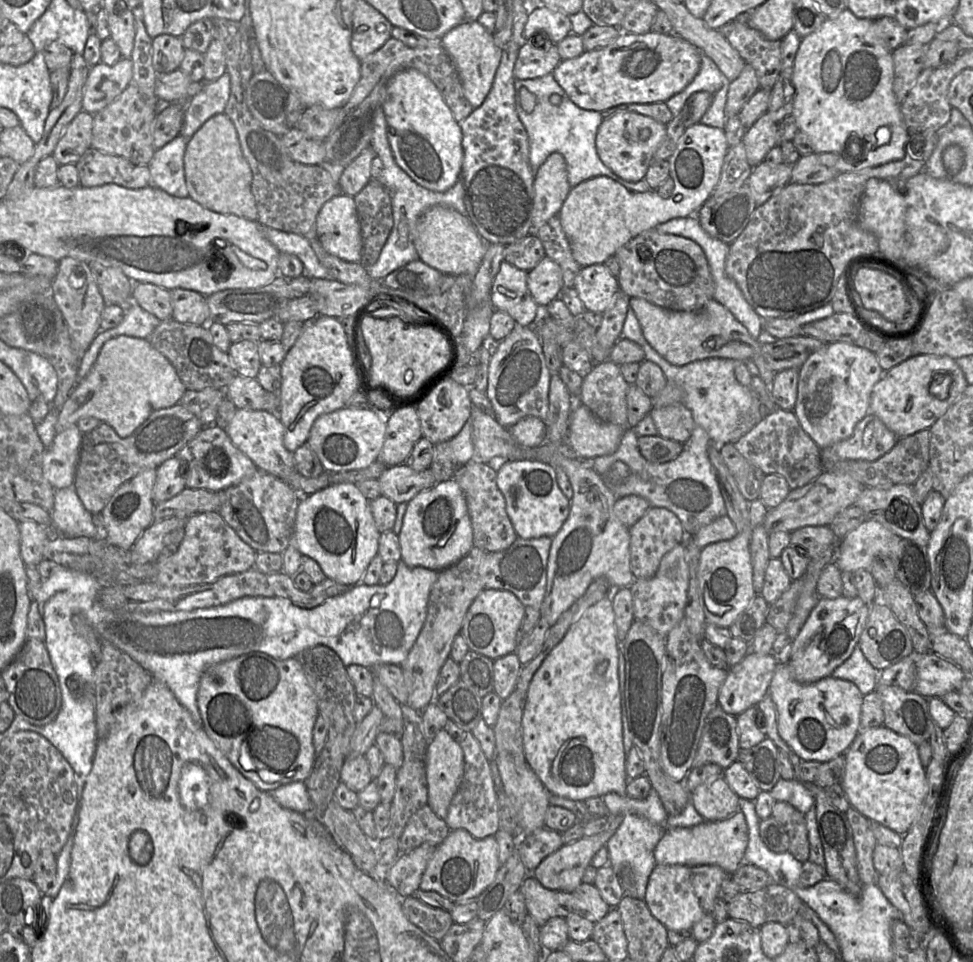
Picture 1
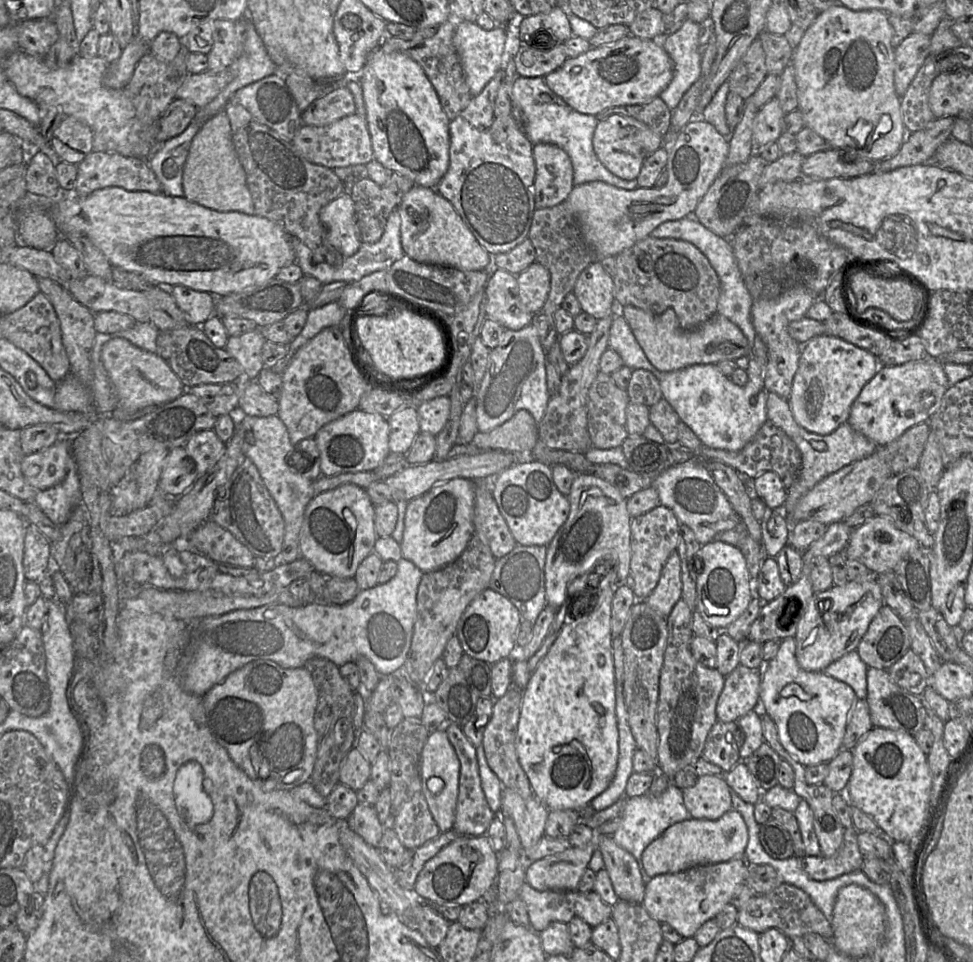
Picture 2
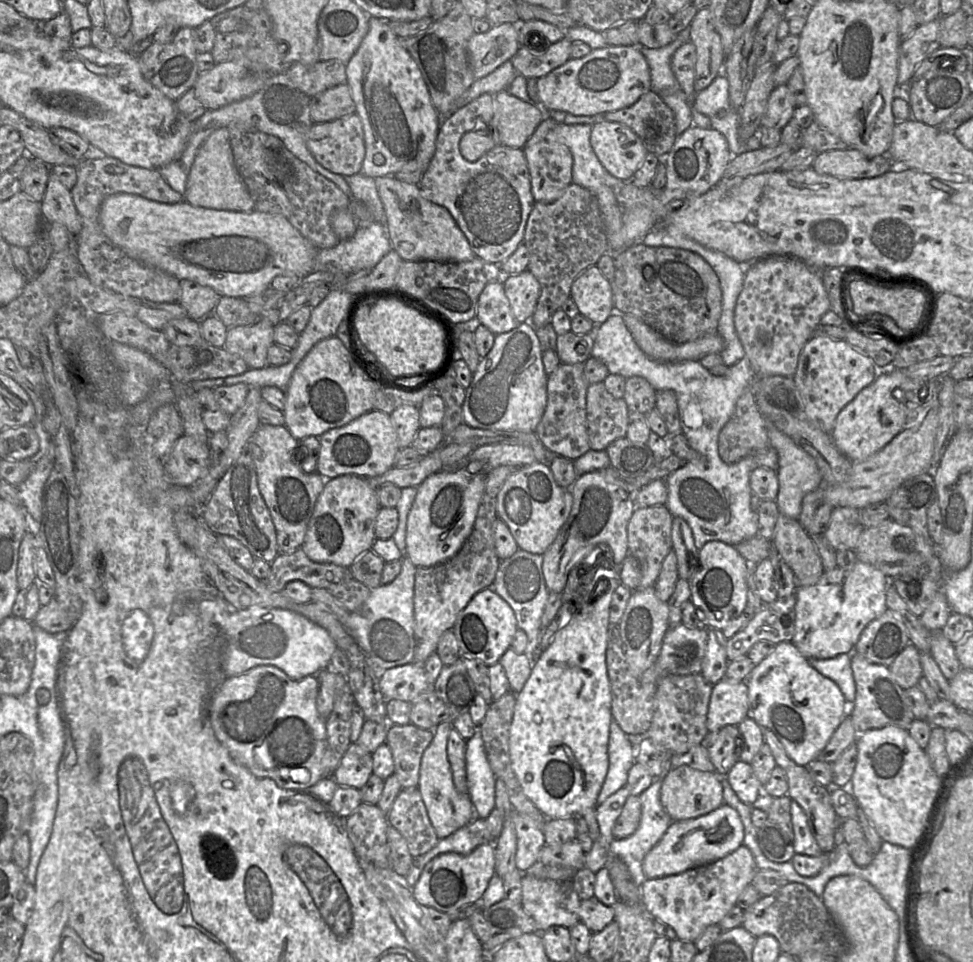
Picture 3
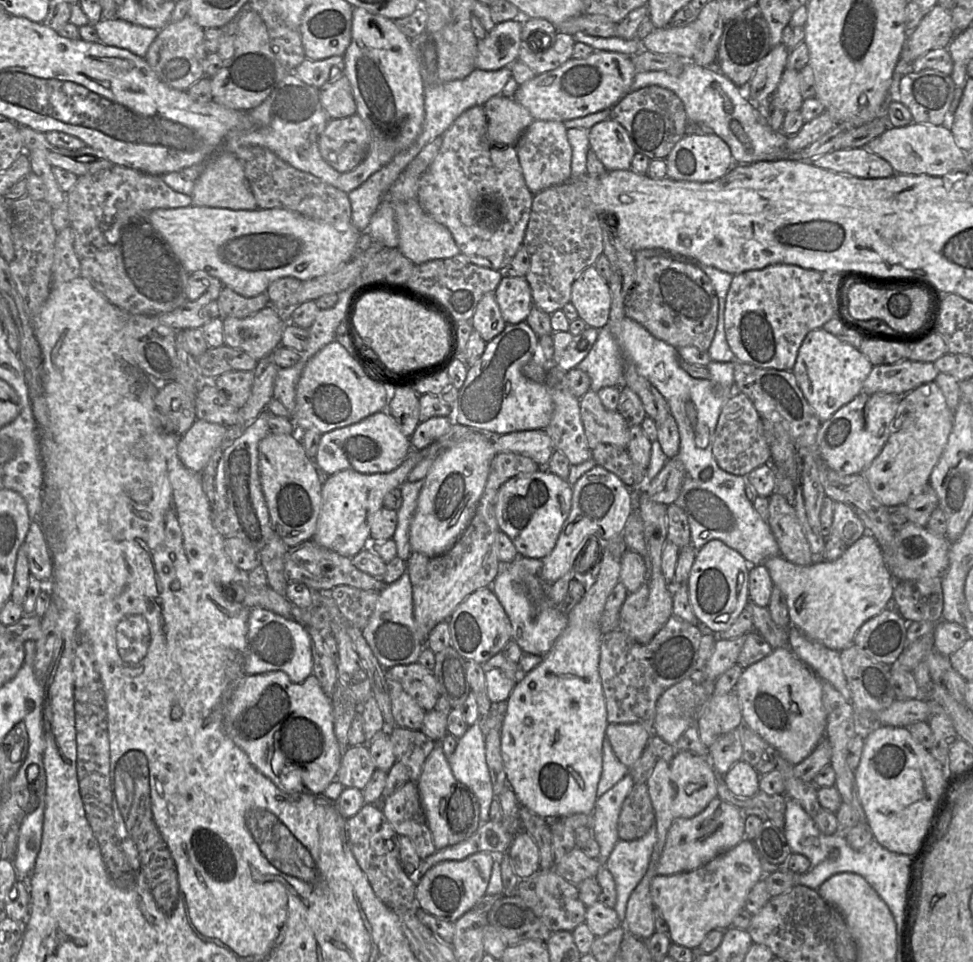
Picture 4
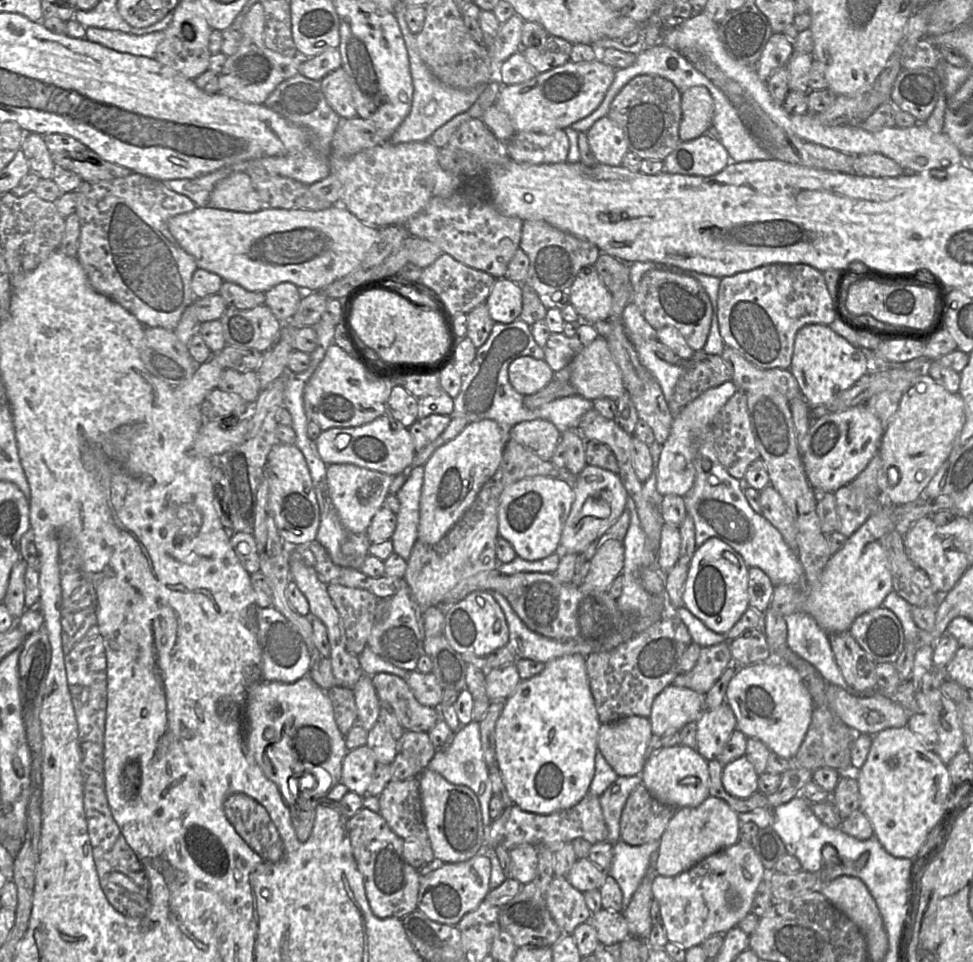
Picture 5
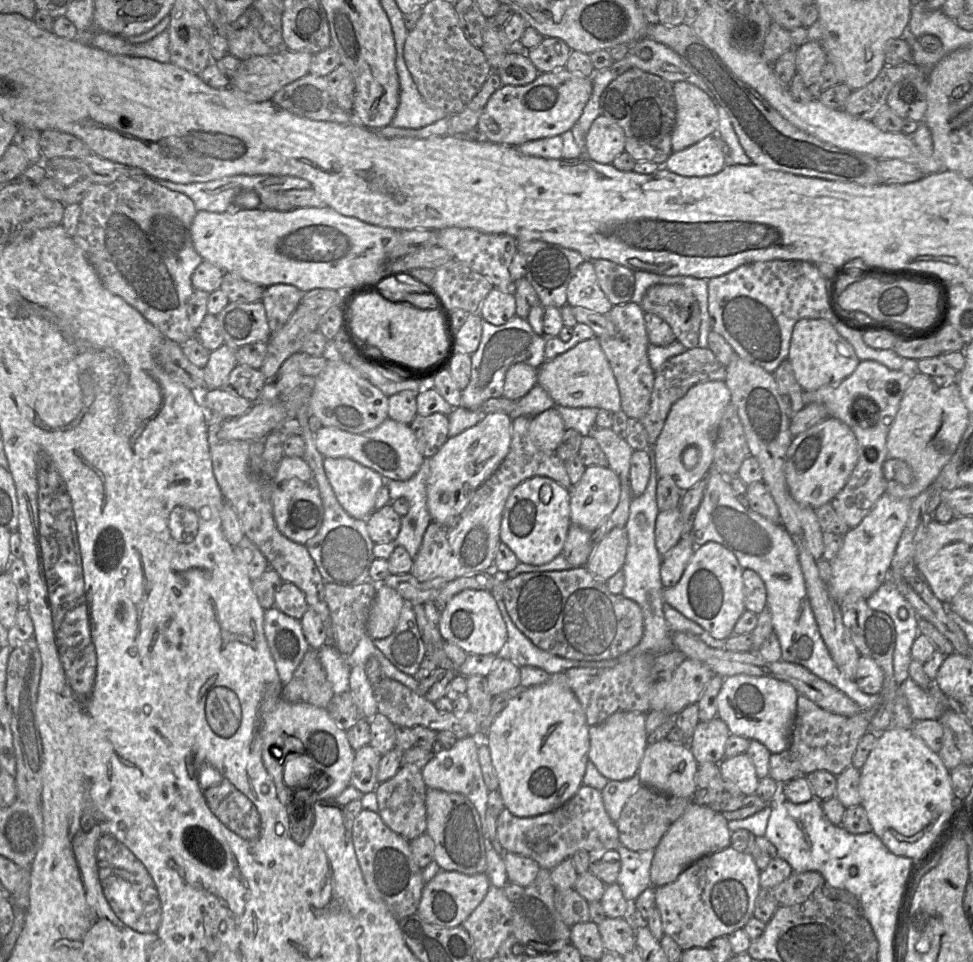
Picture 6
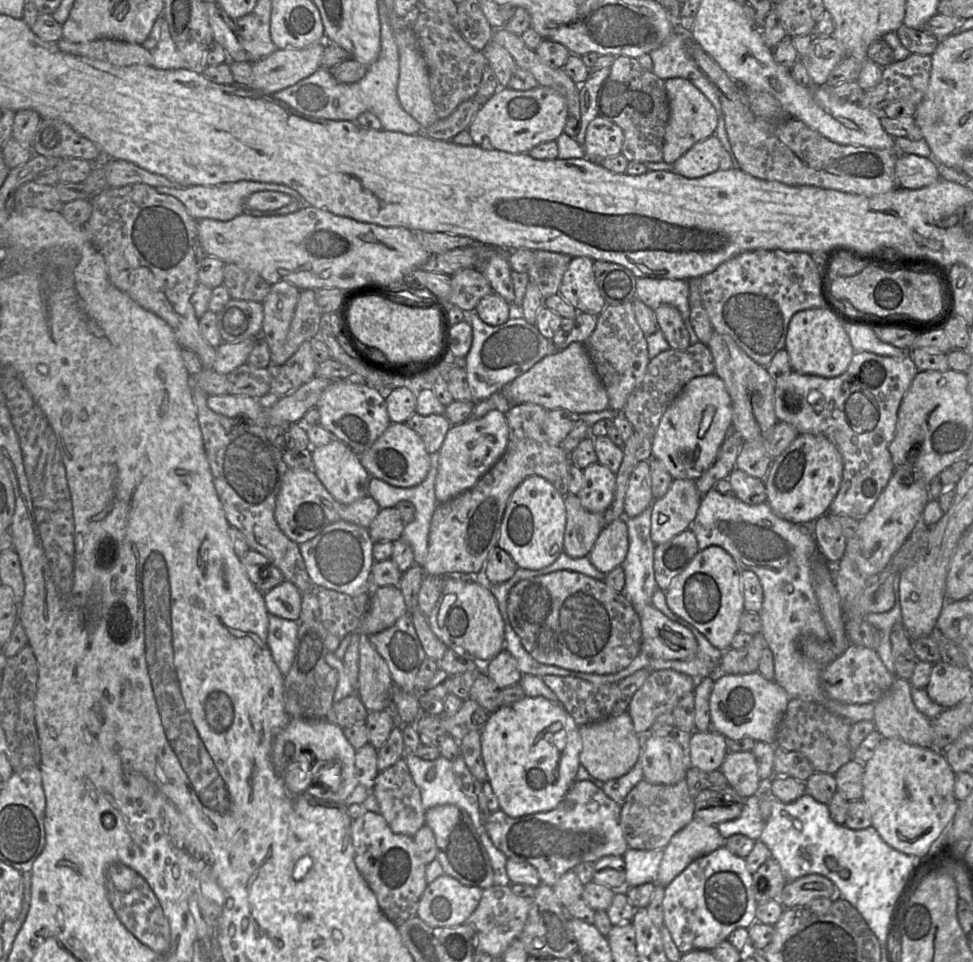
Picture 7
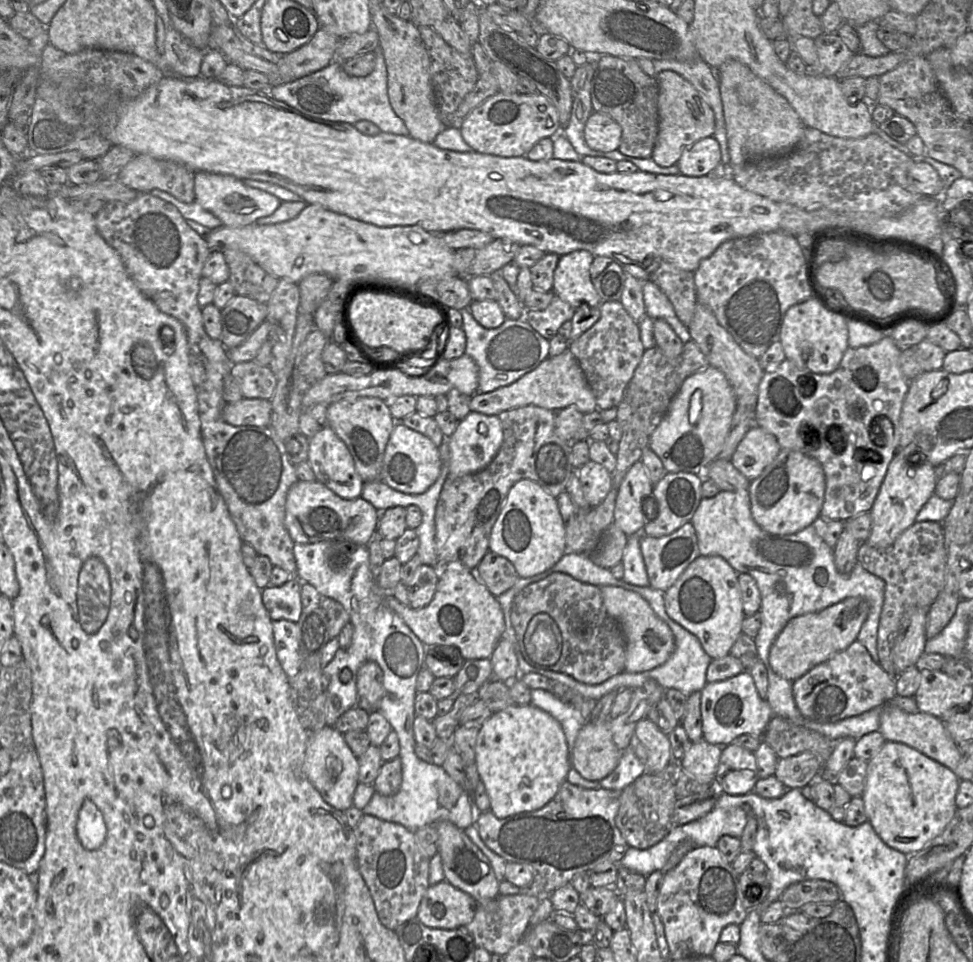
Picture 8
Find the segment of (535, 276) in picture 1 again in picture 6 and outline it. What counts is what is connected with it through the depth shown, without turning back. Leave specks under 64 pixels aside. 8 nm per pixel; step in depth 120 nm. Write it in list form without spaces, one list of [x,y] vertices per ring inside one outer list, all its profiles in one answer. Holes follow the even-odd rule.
[[[496,287],[483,300],[479,314],[494,326],[504,325],[516,316],[516,301],[512,291],[501,291]]]

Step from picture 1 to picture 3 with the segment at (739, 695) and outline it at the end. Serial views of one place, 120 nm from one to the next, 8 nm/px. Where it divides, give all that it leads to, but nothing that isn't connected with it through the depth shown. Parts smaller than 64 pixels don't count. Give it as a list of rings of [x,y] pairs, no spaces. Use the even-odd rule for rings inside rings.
[[[722,679],[712,689],[706,726],[709,732],[726,725],[737,726],[748,714],[748,686],[745,681]]]

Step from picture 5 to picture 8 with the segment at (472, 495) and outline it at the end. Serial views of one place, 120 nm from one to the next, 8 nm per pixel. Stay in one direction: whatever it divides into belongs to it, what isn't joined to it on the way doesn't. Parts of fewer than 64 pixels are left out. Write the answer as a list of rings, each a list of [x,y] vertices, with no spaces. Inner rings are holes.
[[[470,411],[459,421],[456,430],[446,438],[449,452],[449,474],[452,477],[461,477],[478,472],[485,468],[497,454],[502,441],[503,430],[497,415],[485,415]]]

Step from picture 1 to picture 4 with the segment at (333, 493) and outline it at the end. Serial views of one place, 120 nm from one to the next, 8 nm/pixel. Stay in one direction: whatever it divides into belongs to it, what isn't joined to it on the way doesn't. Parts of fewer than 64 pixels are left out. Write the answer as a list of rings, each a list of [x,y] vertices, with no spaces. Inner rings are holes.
[[[411,450],[398,468],[389,473],[362,474],[355,470],[342,470],[323,478],[321,509],[316,523],[313,540],[320,546],[341,556],[352,558],[365,549],[370,540],[370,529],[375,515],[383,507],[384,496],[399,488],[409,472],[418,465],[426,454]]]

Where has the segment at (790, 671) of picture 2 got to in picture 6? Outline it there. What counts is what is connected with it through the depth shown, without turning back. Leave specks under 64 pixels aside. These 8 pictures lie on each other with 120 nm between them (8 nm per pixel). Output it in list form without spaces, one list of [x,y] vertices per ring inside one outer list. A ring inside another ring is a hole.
[[[735,675],[724,680],[717,697],[718,717],[728,726],[731,735],[757,740],[764,744],[772,754],[789,749],[797,713],[798,691],[789,683],[770,677]]]

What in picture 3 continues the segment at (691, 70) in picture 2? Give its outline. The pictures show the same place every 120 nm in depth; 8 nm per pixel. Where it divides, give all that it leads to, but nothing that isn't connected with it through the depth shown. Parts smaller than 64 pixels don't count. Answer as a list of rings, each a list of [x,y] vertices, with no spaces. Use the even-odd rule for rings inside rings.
[[[690,25],[679,32],[673,42],[657,48],[640,46],[651,74],[651,91],[660,97],[673,94],[680,89],[680,85],[672,71],[671,60],[674,53],[685,43],[690,41]]]

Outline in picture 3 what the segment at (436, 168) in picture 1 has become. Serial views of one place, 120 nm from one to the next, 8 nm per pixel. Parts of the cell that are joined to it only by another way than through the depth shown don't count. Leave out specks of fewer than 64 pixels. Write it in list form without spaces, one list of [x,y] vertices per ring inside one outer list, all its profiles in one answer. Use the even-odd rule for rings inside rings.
[[[369,19],[369,31],[345,64],[347,83],[356,104],[365,140],[365,157],[359,173],[371,178],[428,167],[442,124],[424,78],[409,52],[399,43],[388,21]]]

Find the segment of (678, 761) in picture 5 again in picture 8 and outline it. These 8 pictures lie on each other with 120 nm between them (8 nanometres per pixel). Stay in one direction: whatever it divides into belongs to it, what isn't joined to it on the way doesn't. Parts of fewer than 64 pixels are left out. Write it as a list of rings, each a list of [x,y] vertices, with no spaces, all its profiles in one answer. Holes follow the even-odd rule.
[[[648,717],[637,723],[634,736],[647,750],[646,772],[659,773],[674,762],[668,735],[661,732]]]

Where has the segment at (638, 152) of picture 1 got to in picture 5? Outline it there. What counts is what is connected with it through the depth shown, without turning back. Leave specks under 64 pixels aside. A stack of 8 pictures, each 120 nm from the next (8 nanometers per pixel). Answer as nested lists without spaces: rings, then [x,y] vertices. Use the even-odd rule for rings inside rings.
[[[608,116],[597,120],[587,131],[589,147],[599,164],[621,166],[628,152],[622,129]]]

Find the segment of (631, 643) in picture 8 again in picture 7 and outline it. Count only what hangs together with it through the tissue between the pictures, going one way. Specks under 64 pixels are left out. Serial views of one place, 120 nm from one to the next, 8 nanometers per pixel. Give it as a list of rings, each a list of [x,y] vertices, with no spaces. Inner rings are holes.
[[[633,605],[642,628],[641,652],[654,659],[692,659],[698,652],[694,634],[670,620],[653,605]]]

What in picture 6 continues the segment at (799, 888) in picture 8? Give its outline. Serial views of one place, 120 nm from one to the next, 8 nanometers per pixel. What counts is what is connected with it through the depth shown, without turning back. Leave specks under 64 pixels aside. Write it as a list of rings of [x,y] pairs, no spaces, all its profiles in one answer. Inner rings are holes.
[[[816,871],[793,873],[789,878],[773,888],[773,895],[779,905],[789,906],[808,899],[814,890],[825,881],[823,875]]]

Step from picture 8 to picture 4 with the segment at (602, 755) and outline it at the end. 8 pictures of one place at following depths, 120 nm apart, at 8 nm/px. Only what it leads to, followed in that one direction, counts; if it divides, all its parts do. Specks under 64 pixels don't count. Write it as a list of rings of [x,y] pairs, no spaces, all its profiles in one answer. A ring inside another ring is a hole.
[[[609,723],[605,731],[615,756],[629,769],[641,757],[651,734],[654,733],[649,732],[637,723]]]

